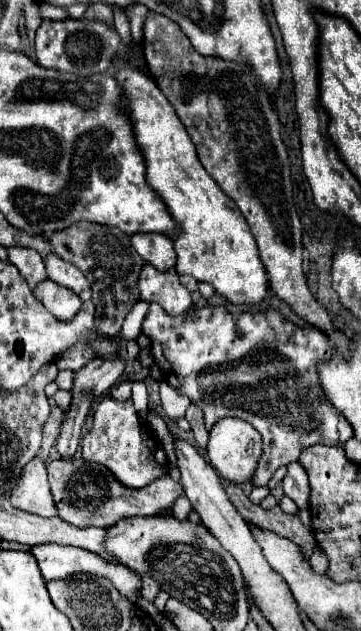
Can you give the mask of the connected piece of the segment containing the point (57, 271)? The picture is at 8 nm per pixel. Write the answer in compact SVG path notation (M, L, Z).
M49 254L45 258L45 268L47 268L47 276L49 280L53 280L59 286L71 288L83 302L91 300L91 288L87 278L83 276L83 272L79 272L79 268L75 268L73 264L67 264L65 260L61 260L57 254Z

